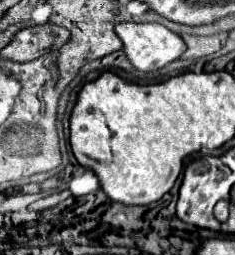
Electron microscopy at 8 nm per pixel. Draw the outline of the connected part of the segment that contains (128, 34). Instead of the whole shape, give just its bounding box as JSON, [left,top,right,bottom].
[115,23,187,71]

